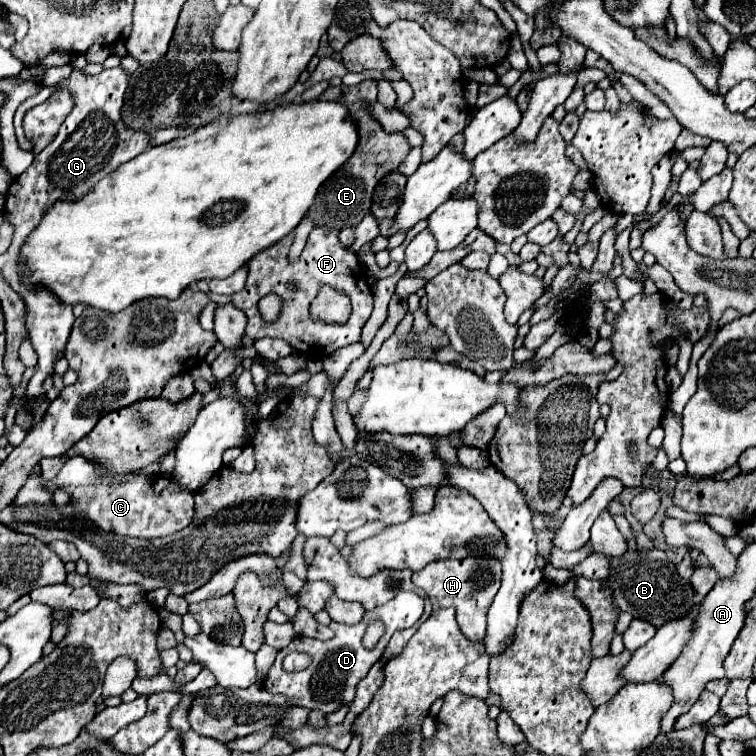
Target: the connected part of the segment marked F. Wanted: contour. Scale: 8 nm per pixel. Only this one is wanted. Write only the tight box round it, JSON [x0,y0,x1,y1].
[231,225,373,359]

